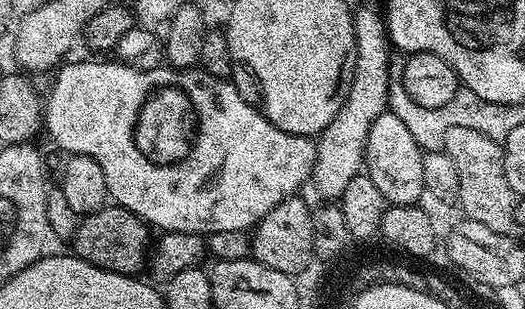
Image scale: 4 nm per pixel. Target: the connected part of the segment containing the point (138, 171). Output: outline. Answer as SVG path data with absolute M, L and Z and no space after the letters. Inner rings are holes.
M120 60L113 62L73 62L62 65L56 71L51 85L47 91L47 101L43 106L43 126L53 137L53 142L59 149L65 150L66 155L82 154L91 156L99 168L103 168L103 180L107 180L109 198L116 205L127 208L132 214L138 214L150 227L158 231L174 230L175 232L191 232L208 236L215 232L235 232L236 230L249 230L256 227L271 208L283 204L283 200L294 197L301 185L308 183L313 177L315 160L317 159L317 143L313 138L299 136L291 132L283 132L271 124L257 111L257 109L243 98L235 88L235 84L229 78L220 78L214 74L208 74L204 68L190 68L187 70L174 70L168 64L162 64L150 70L140 70L127 65ZM197 150L225 150L221 158L212 158L211 155L197 154Z

